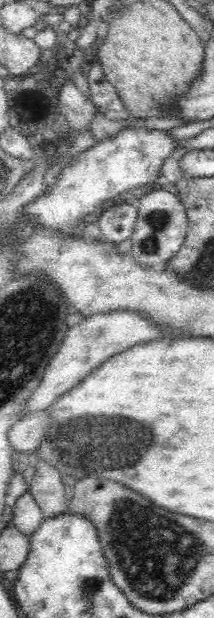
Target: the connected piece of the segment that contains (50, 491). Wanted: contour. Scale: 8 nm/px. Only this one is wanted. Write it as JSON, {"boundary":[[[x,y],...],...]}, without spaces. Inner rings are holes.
{"boundary":[[[32,455],[32,462],[35,463],[36,470],[28,493],[35,500],[37,508],[41,510],[43,520],[63,516],[67,513],[70,501],[65,497],[62,477],[53,468],[43,464],[38,457]]]}

